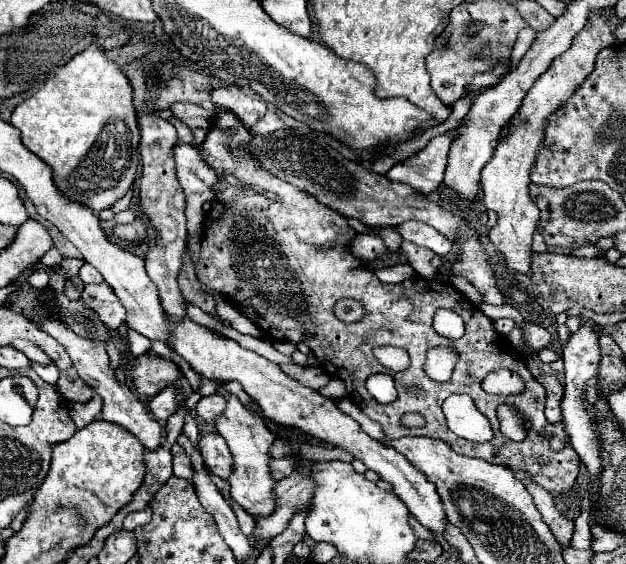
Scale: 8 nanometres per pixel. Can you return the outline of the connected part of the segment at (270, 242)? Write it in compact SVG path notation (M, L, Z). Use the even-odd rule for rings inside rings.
M219 111L211 123L213 125L207 129L205 141L201 143L201 157L217 173L219 181L213 185L215 197L211 199L211 211L203 221L205 235L201 243L201 261L197 267L199 281L227 297L227 301L241 315L253 321L263 331L263 335L269 335L277 341L287 341L293 345L305 343L307 347L311 347L325 373L337 375L337 379L347 385L347 393L351 395L355 405L383 427L387 439L399 439L405 435L443 439L461 455L481 457L485 461L507 465L513 471L525 471L551 495L569 495L579 473L579 457L567 445L561 451L553 451L549 447L549 439L541 439L537 435L543 429L545 433L565 441L561 423L549 425L543 415L545 389L527 369L523 355L511 349L503 335L497 339L497 331L495 327L491 327L491 319L485 317L479 307L471 305L471 301L465 299L463 293L459 293L447 281L441 283L437 279L427 281L423 277L417 277L401 285L381 283L375 271L371 271L365 261L351 253L349 245L357 237L357 233L347 225L347 219L343 215L325 205L319 205L319 201L307 191L301 191L295 185L273 177L249 153L249 149L241 149L243 145L251 143L253 131L247 129L235 113ZM223 175L235 175L243 185L231 185L223 179ZM257 187L275 193L277 199L269 199L257 193ZM327 241L335 245L323 249L323 243ZM341 299L359 301L365 309L363 319L353 323L337 319L333 307ZM439 307L451 309L463 317L465 335L461 339L451 341L435 333L433 315ZM385 345L405 349L409 353L411 365L401 373L383 367L373 355L373 347ZM455 345L459 347L459 359L451 379L447 383L429 379L423 369L427 349ZM497 369L509 369L523 377L525 391L517 395L485 393L481 389L481 381L487 373ZM373 373L389 373L395 379L399 393L397 401L379 405L367 393L365 379ZM453 393L469 395L475 401L475 407L493 425L495 435L487 445L477 445L449 431L441 403ZM497 403L507 403L517 409L517 413L525 421L529 437L525 437L523 441L511 441L499 431L499 421L495 417ZM407 413L419 413L425 419L425 427L405 429L401 425L401 417Z

